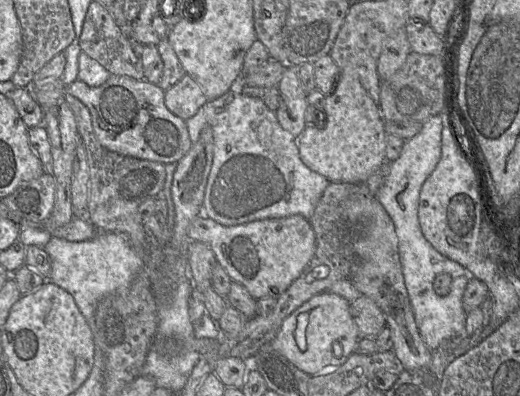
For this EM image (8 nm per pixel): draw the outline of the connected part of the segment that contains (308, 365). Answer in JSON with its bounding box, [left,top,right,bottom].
[272,291,360,377]

